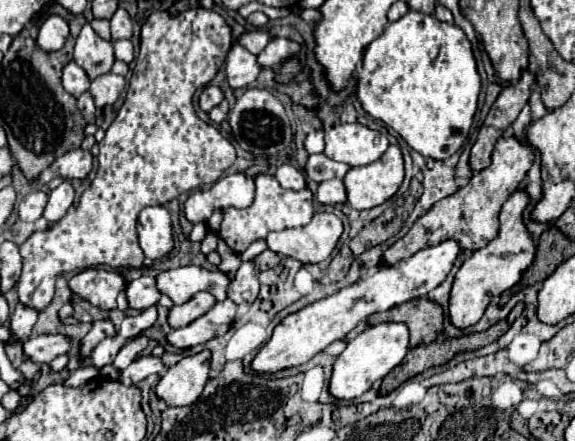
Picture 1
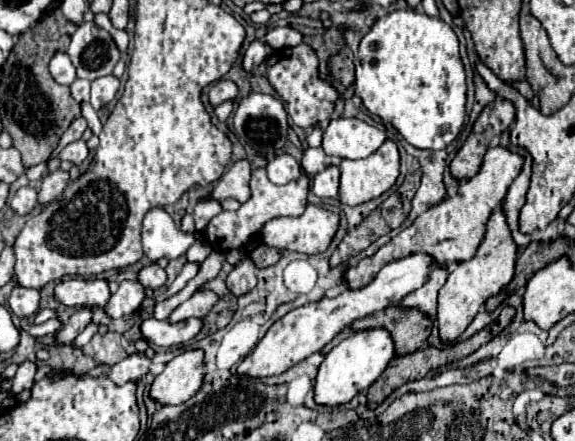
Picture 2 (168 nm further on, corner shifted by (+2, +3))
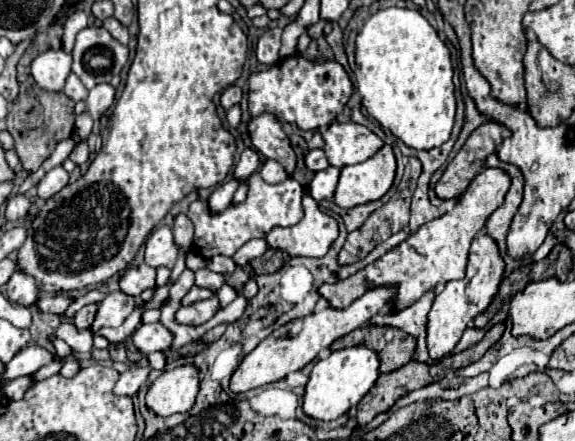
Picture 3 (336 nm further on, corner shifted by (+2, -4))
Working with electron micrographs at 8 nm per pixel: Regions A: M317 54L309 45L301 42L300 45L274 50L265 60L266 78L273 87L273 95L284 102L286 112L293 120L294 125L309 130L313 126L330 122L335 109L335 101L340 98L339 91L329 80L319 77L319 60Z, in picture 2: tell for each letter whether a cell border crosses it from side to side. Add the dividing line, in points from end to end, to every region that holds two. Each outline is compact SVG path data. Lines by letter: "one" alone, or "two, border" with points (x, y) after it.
A: one

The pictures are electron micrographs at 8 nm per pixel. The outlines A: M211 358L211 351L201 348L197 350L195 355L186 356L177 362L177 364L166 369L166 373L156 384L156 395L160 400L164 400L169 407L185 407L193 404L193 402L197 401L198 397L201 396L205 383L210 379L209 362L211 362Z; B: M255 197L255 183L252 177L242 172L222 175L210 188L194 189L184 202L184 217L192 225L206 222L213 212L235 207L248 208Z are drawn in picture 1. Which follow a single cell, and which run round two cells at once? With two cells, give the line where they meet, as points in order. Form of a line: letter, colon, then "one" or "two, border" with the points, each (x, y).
A: one
B: one

